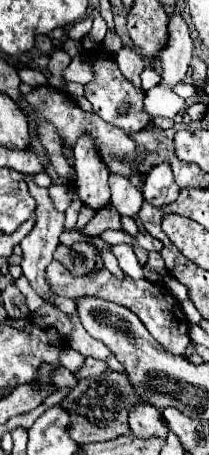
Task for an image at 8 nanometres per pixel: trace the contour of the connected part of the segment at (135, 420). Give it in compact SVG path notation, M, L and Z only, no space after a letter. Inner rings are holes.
M136 402L130 406L128 410L128 424L132 428L132 432L140 438L148 438L148 436L162 436L166 438L168 428L166 422L162 420L162 414L144 402Z

